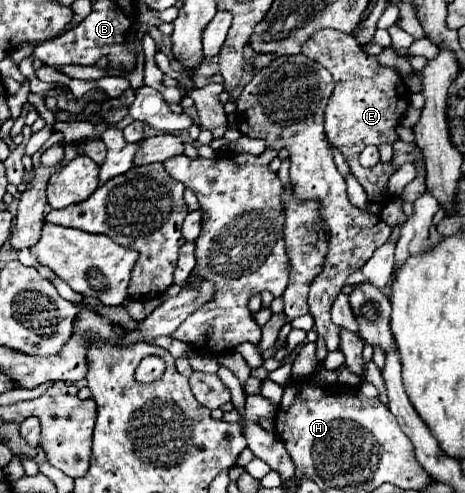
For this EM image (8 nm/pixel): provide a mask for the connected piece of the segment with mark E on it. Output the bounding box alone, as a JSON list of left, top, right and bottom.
[302,30,410,202]

